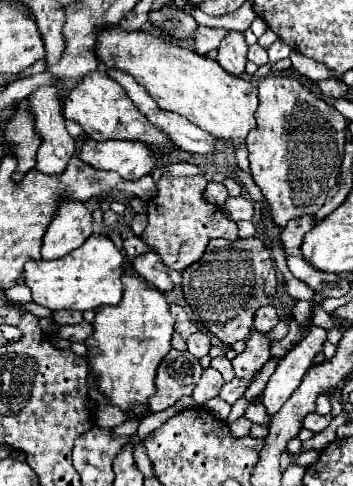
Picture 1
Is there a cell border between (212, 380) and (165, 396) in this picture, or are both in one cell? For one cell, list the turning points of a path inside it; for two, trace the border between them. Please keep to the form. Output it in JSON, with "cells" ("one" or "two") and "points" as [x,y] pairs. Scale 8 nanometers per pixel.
{"cells":"two","points":[[192,396],[194,387],[196,387],[196,385],[198,384],[198,381],[202,376],[203,370]]}

